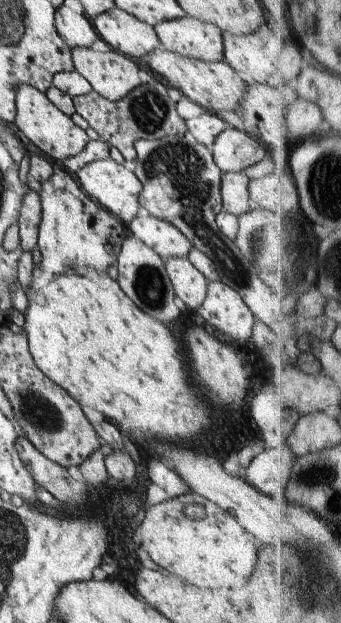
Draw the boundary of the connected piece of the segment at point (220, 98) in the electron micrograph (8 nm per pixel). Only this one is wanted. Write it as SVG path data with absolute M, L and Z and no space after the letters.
M163 46L156 47L143 59L170 86L181 90L190 100L214 114L219 114L220 111L232 112L232 109L235 109L245 97L248 88L241 75L238 75L227 62L206 63L200 59L170 52Z

